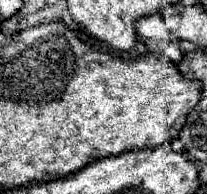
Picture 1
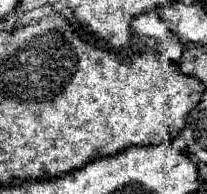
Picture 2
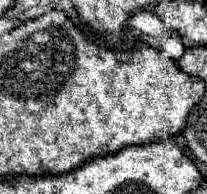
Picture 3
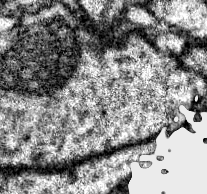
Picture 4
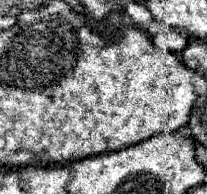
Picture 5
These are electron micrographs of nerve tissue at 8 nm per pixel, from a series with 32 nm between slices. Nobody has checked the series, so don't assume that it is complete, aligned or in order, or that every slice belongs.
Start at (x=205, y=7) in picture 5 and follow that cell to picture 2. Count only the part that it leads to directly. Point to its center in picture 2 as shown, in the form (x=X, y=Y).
(x=194, y=25)

